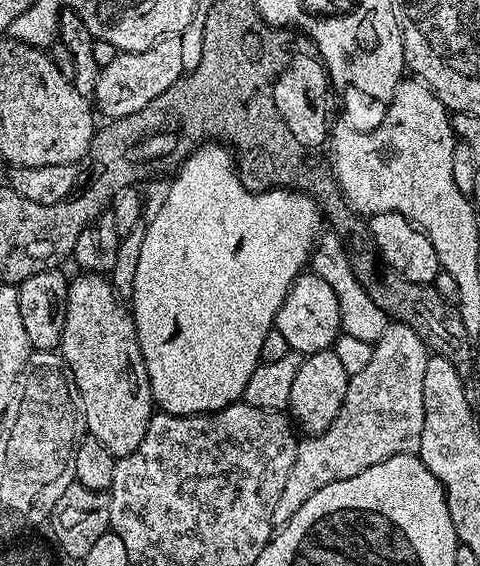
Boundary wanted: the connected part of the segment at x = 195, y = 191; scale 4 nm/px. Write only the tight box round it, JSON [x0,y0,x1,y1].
[132,145,320,415]

